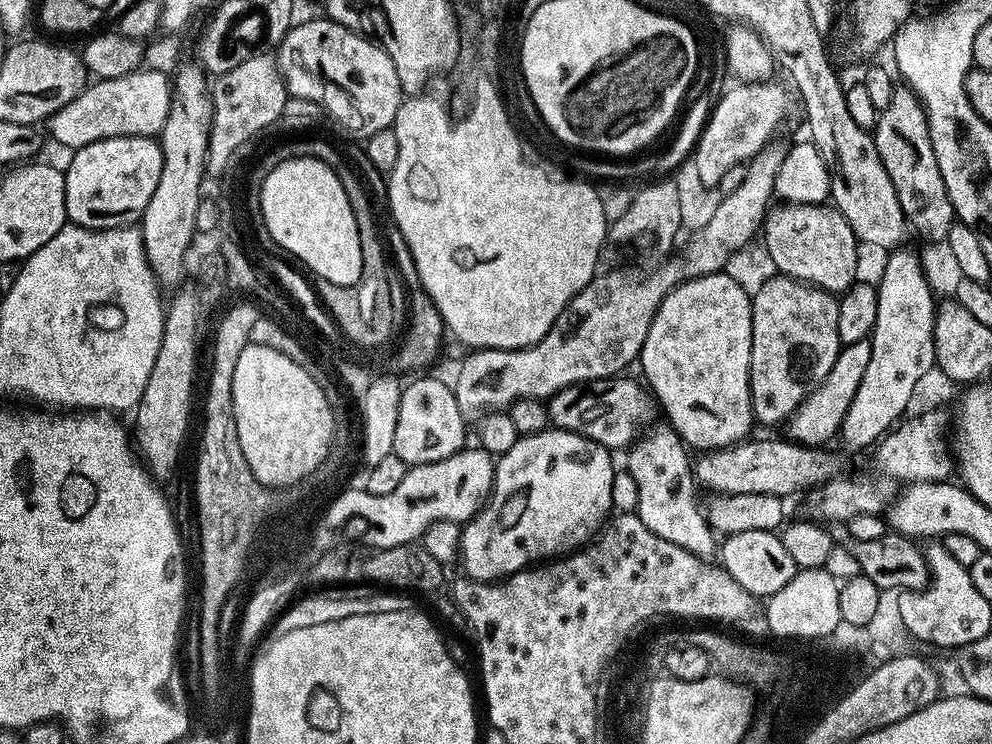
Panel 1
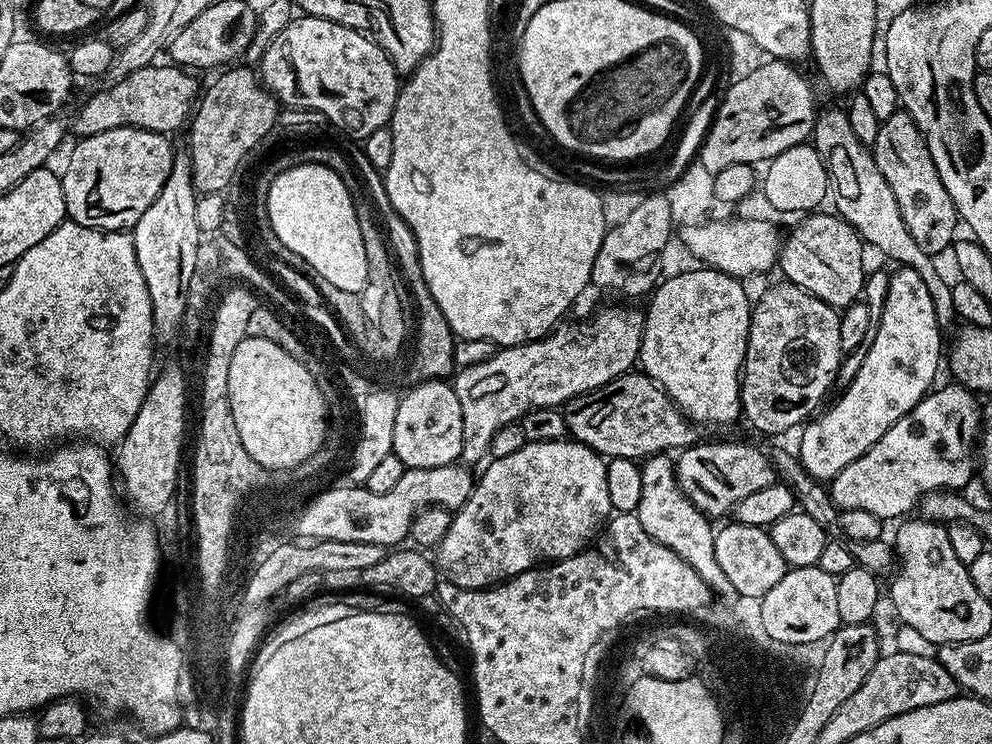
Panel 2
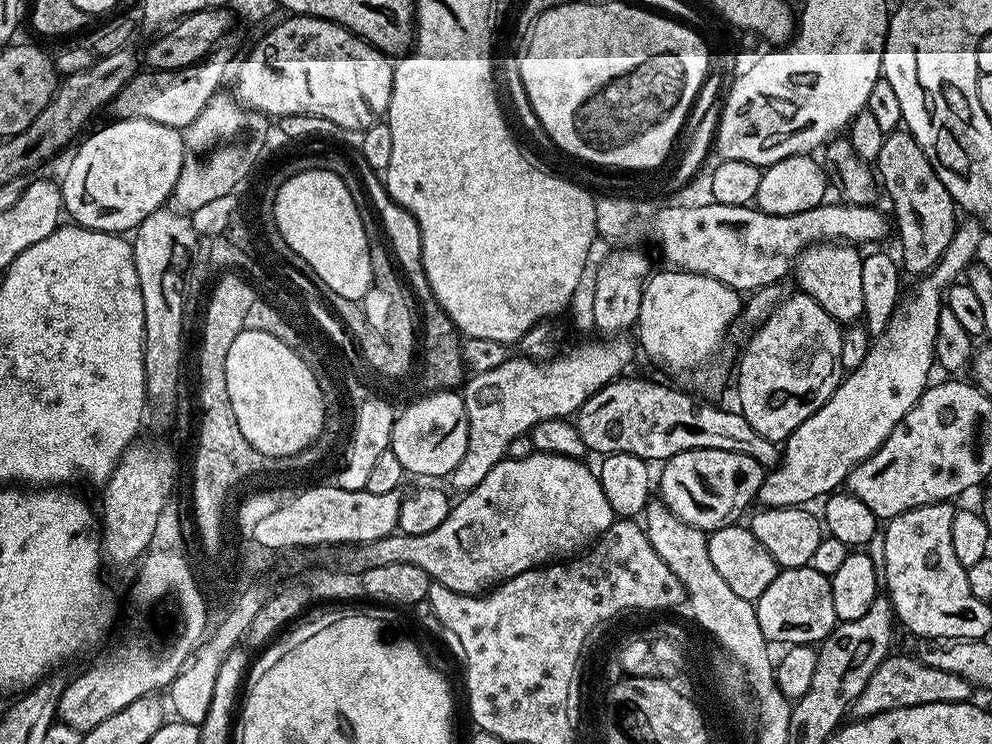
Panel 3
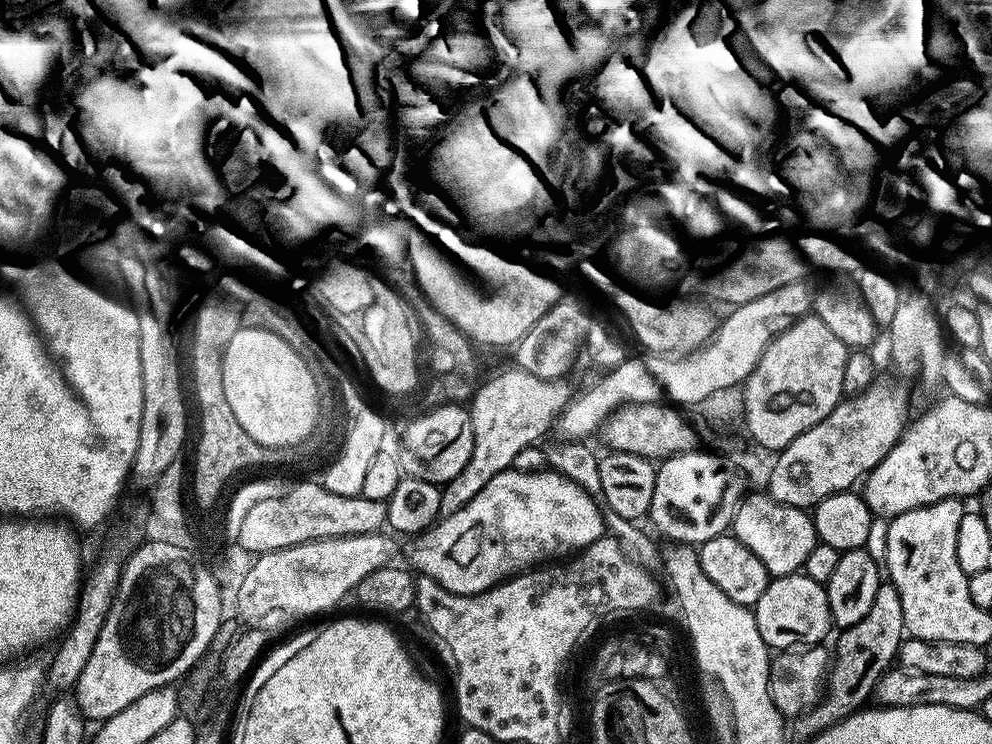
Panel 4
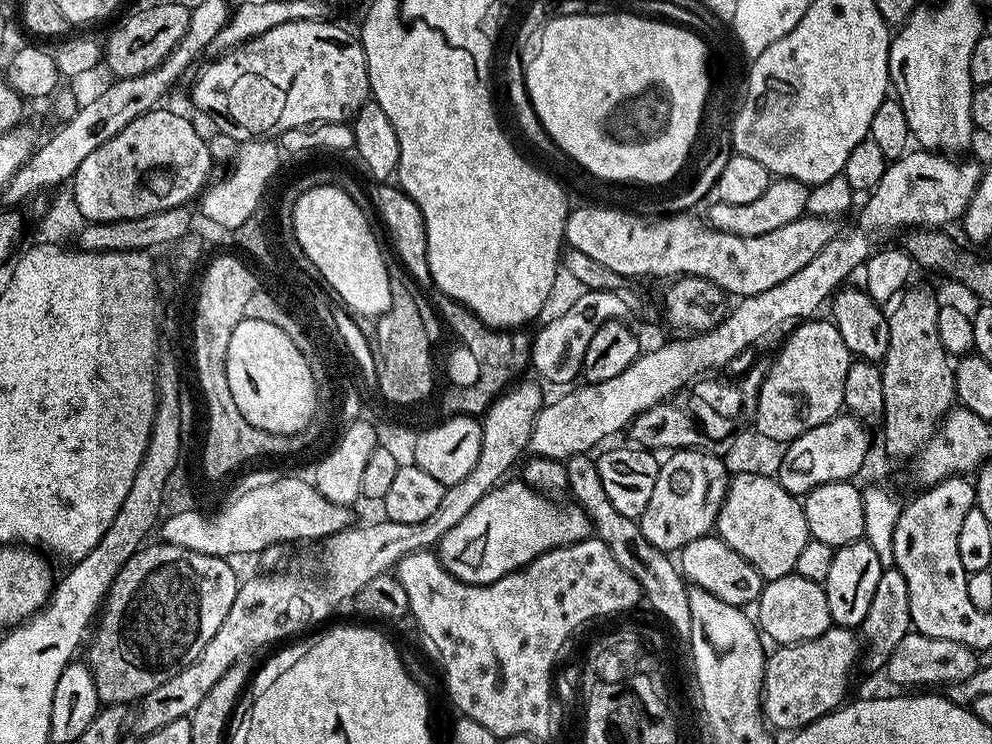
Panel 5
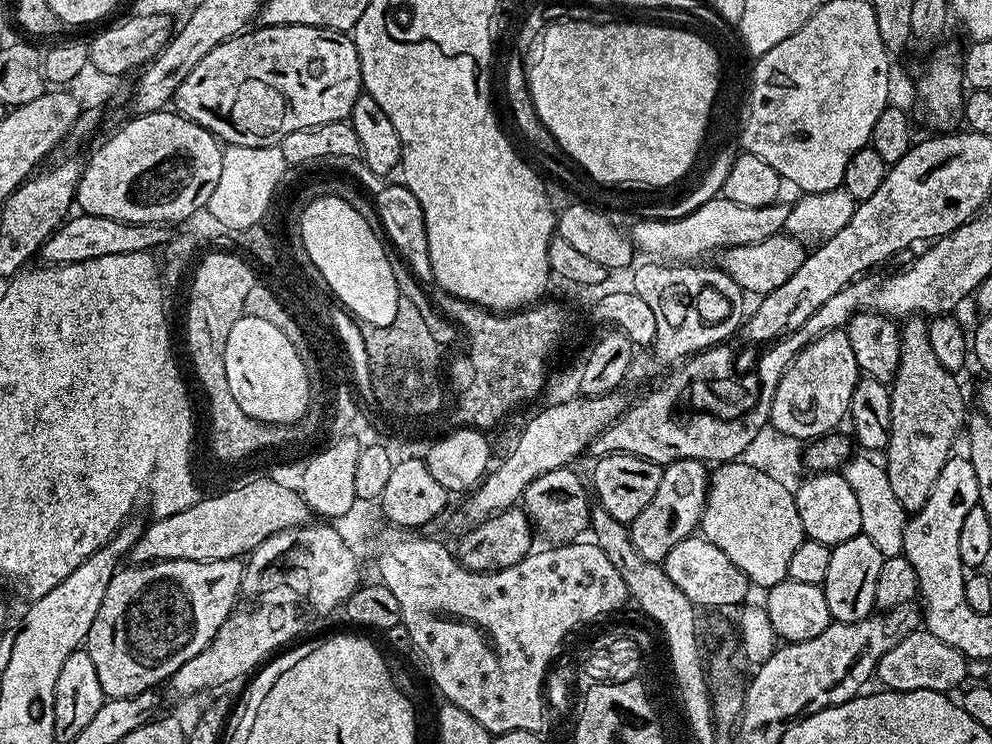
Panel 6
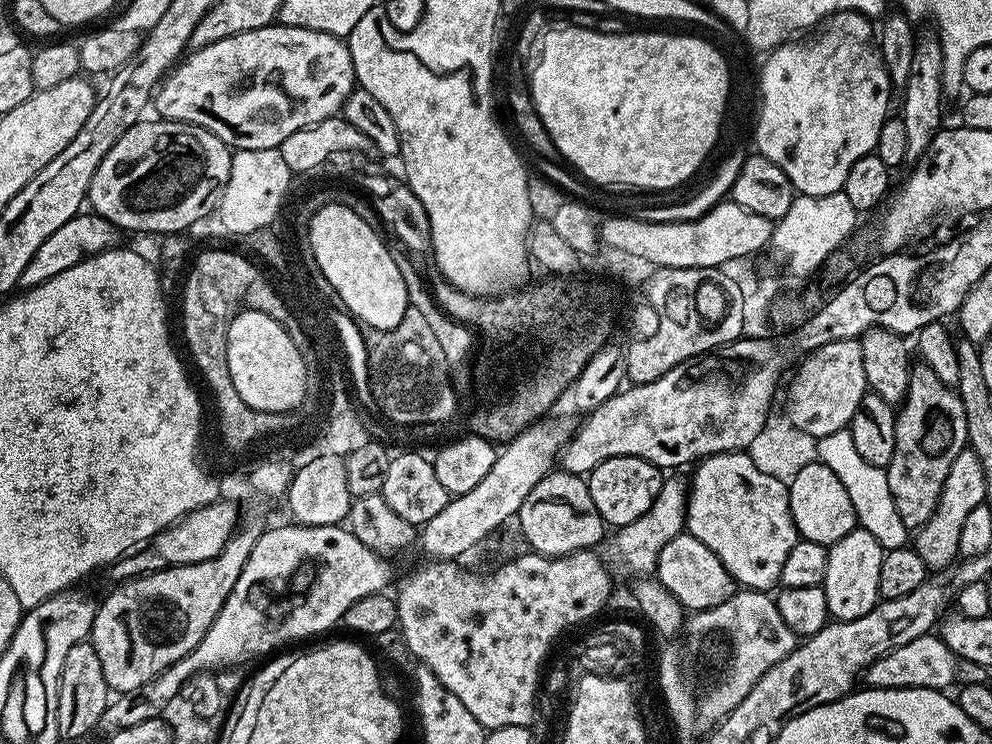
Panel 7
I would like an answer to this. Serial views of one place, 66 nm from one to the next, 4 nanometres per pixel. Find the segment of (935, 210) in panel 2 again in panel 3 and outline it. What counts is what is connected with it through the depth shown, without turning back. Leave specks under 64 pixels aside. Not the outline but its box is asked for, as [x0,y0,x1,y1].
[874,130,958,278]

